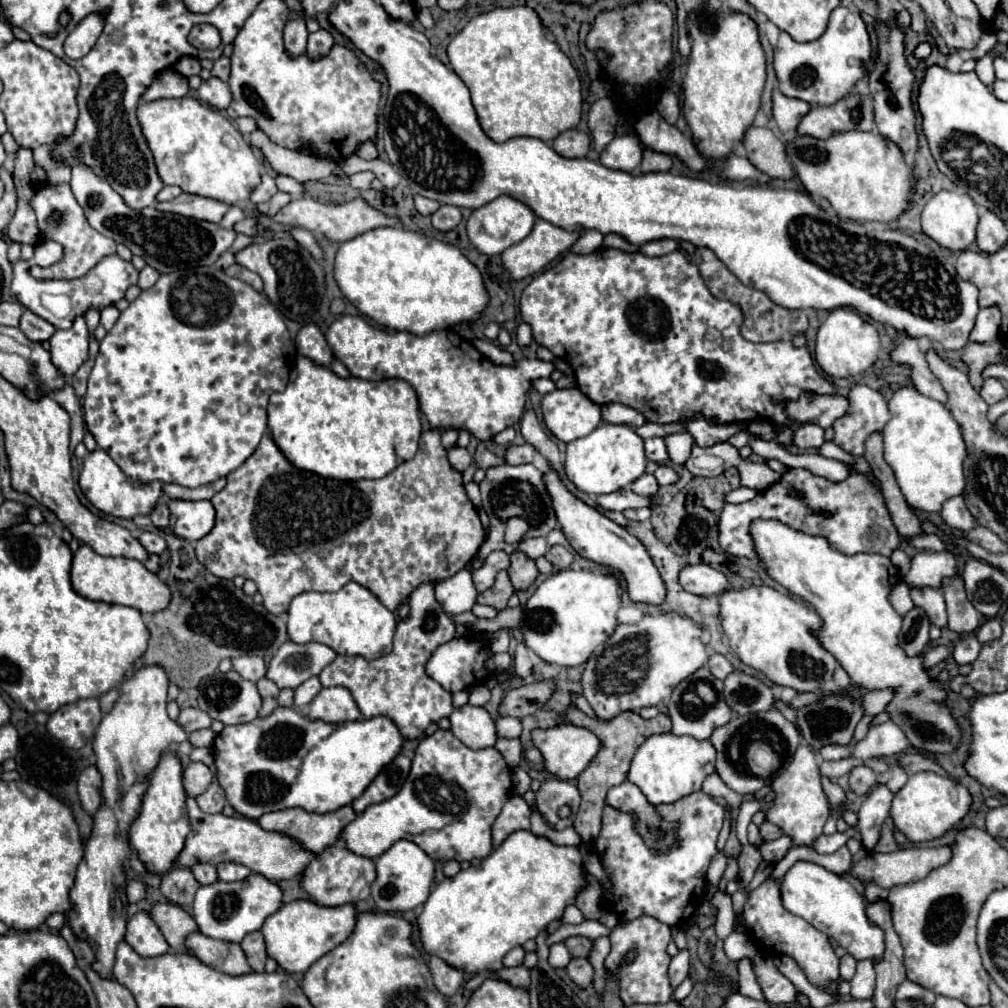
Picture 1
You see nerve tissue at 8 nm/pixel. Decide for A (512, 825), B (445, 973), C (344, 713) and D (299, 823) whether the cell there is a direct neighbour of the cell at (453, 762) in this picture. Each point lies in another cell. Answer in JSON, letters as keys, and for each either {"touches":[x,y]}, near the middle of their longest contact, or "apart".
{"A":{"touches":[495,820]},"B":"apart","C":"apart","D":{"touches":[344,827]}}

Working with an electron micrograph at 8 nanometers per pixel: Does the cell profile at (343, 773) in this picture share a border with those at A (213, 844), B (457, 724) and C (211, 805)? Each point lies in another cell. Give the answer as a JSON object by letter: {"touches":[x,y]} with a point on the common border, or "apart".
{"A":{"touches":[247,817]},"B":"apart","C":{"touches":[223,790]}}

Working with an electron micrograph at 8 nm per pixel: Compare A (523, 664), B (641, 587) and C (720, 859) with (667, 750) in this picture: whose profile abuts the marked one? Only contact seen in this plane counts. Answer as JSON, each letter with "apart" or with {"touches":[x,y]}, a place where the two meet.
{"A":"apart","B":"apart","C":"apart"}

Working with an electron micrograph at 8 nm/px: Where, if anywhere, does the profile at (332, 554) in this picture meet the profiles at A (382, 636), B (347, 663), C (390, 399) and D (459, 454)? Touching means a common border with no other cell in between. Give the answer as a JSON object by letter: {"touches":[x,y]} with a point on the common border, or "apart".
{"A":{"touches":[339,589]},"B":{"touches":[417,587]},"C":{"touches":[333,478]},"D":{"touches":[451,463]}}

